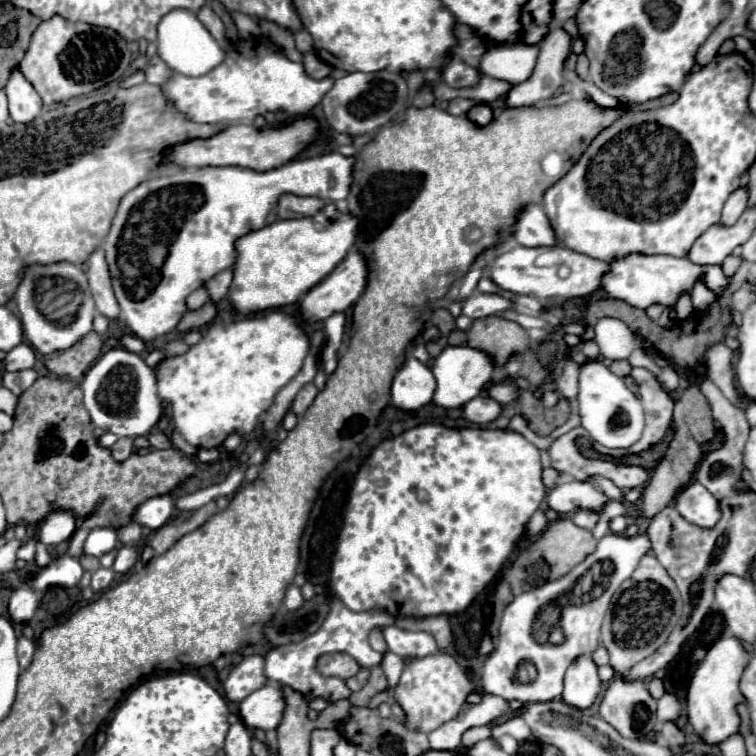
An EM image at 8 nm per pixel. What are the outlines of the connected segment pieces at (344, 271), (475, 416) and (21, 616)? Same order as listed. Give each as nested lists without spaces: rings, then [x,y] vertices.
[[[353,249],[349,251],[349,255],[343,259],[341,265],[337,265],[337,269],[327,275],[319,285],[315,285],[305,299],[301,301],[301,313],[305,321],[323,321],[327,317],[331,317],[337,311],[347,311],[365,291],[367,287],[367,259],[365,255],[361,255],[361,251]]]
[[[475,397],[463,407],[463,417],[475,425],[485,425],[497,419],[499,413],[501,413],[501,405],[491,397]]]
[[[21,585],[9,599],[9,613],[15,623],[29,623],[39,603],[39,595],[31,585]]]

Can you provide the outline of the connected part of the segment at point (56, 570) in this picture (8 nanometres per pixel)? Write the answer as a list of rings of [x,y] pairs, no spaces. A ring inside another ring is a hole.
[[[65,553],[39,571],[39,575],[33,579],[33,587],[41,591],[49,587],[75,587],[81,575],[83,575],[83,567],[79,559]]]

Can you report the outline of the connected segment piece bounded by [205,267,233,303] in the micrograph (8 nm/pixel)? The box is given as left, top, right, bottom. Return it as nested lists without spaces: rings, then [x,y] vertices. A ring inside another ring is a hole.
[[[229,267],[229,269],[217,273],[213,279],[209,279],[209,283],[205,283],[205,287],[209,291],[211,301],[215,301],[215,303],[221,301],[227,295],[227,291],[229,291],[231,281],[233,281],[233,267]]]

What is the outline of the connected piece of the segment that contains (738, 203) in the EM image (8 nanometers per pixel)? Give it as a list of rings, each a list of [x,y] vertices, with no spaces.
[[[747,185],[735,189],[735,191],[729,195],[729,199],[727,199],[725,207],[723,207],[721,223],[723,223],[723,225],[733,225],[733,223],[737,223],[737,219],[741,217],[741,213],[747,209],[747,199],[749,199],[749,187],[747,187]]]

